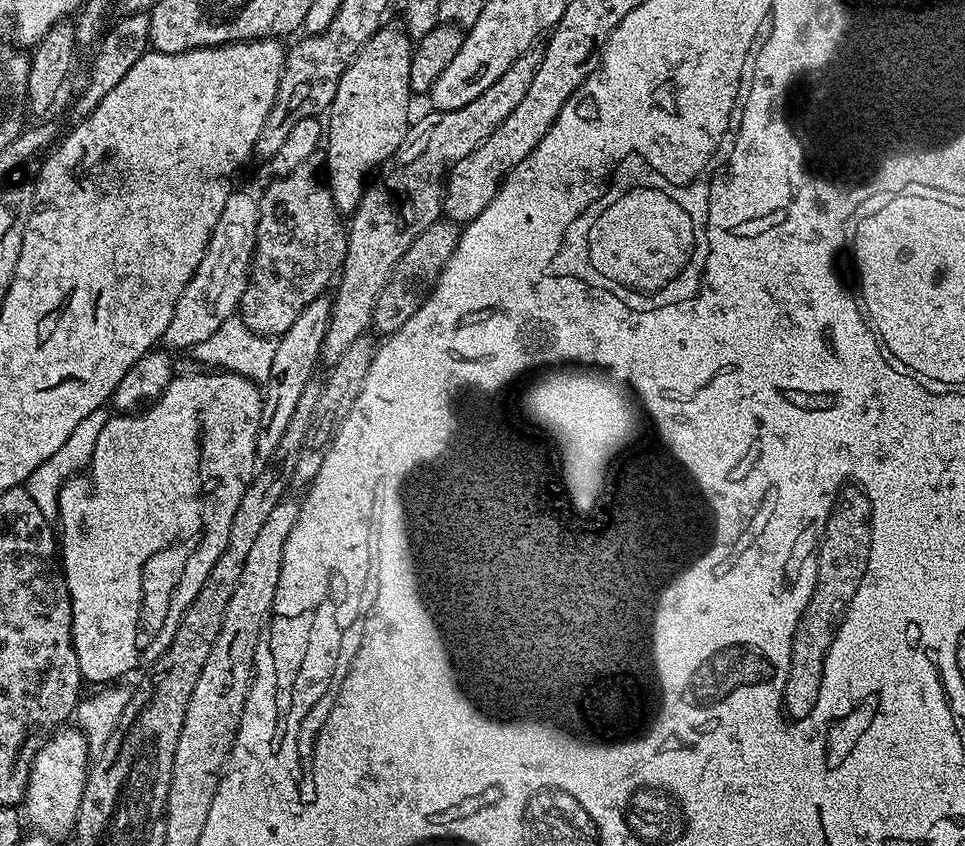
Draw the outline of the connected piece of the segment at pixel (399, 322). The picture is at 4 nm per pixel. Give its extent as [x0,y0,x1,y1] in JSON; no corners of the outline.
[372,218,461,338]

